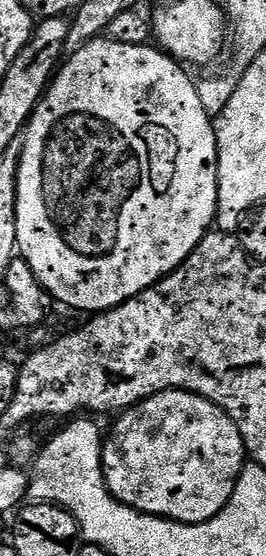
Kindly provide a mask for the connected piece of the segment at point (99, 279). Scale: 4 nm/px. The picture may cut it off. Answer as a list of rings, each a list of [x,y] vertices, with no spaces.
[[[94,39],[68,54],[67,60],[42,92],[23,130],[25,146],[17,172],[17,248],[52,300],[54,297],[73,309],[82,309],[85,315],[100,315],[138,297],[145,289],[168,277],[193,254],[197,244],[214,228],[217,216],[214,118],[203,107],[198,86],[193,86],[192,79],[184,71],[168,53],[152,44],[128,45],[108,39]]]

